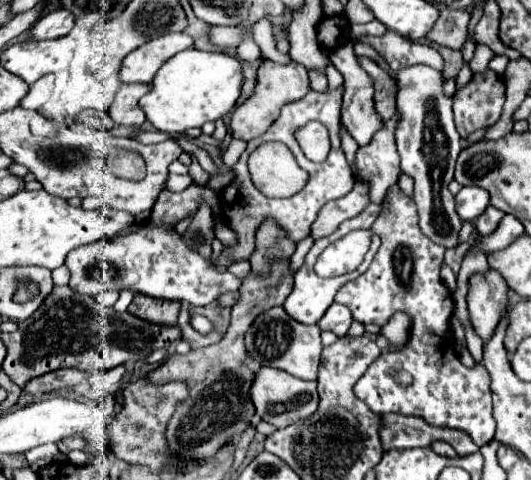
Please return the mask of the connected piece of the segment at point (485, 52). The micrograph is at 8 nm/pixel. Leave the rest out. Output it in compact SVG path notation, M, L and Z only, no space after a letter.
M476 44L476 54L474 54L474 58L470 60L472 72L482 72L482 70L486 70L492 56L494 56L494 52L490 50L490 46L486 46L486 44Z

